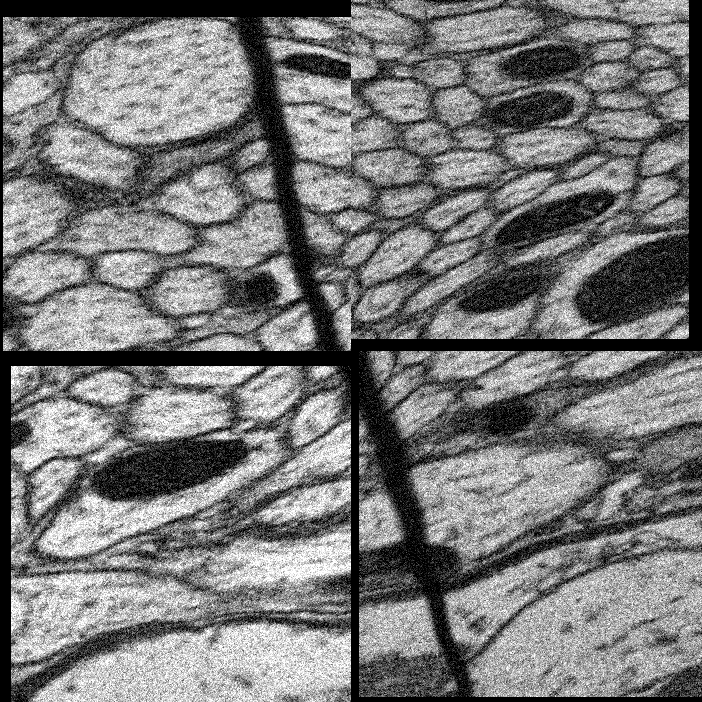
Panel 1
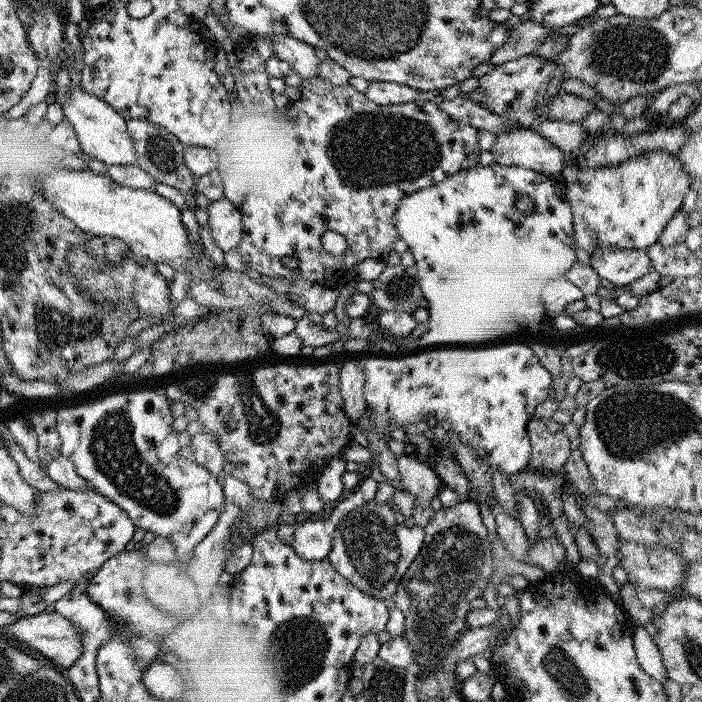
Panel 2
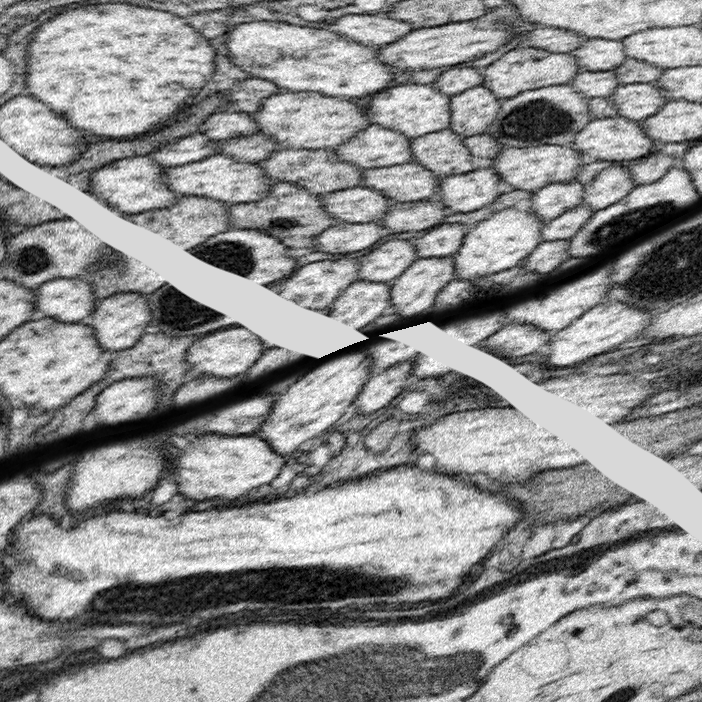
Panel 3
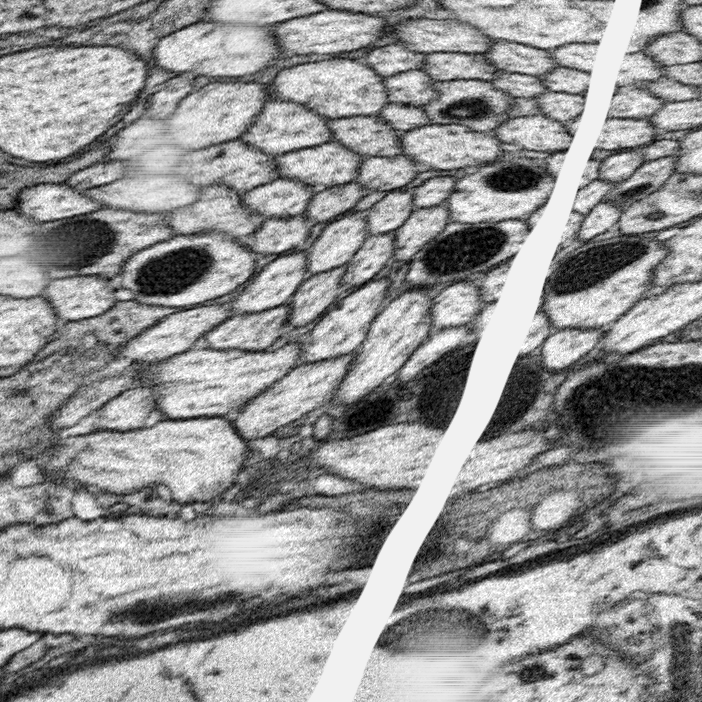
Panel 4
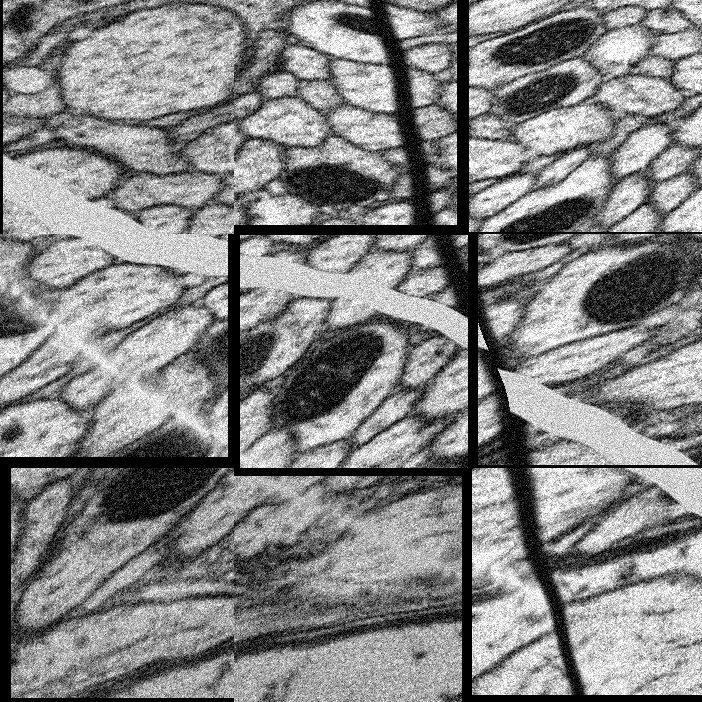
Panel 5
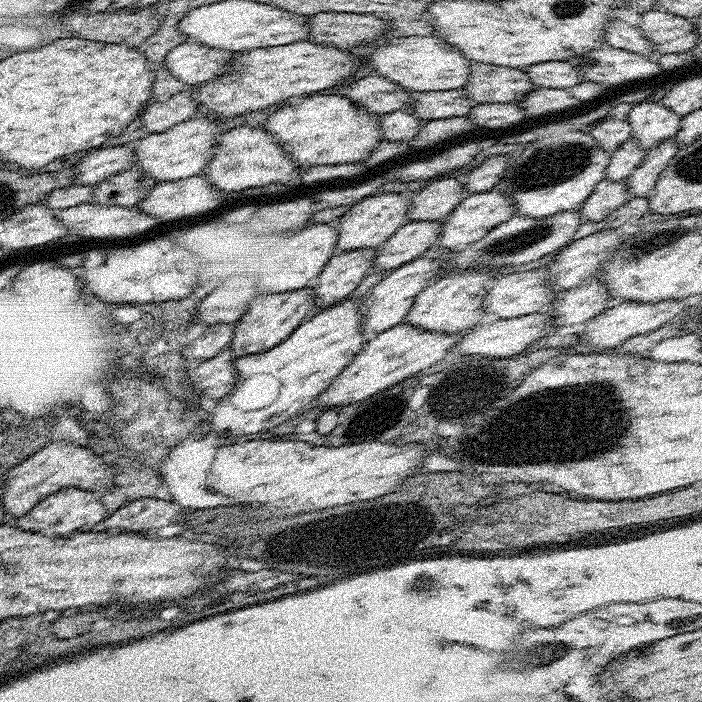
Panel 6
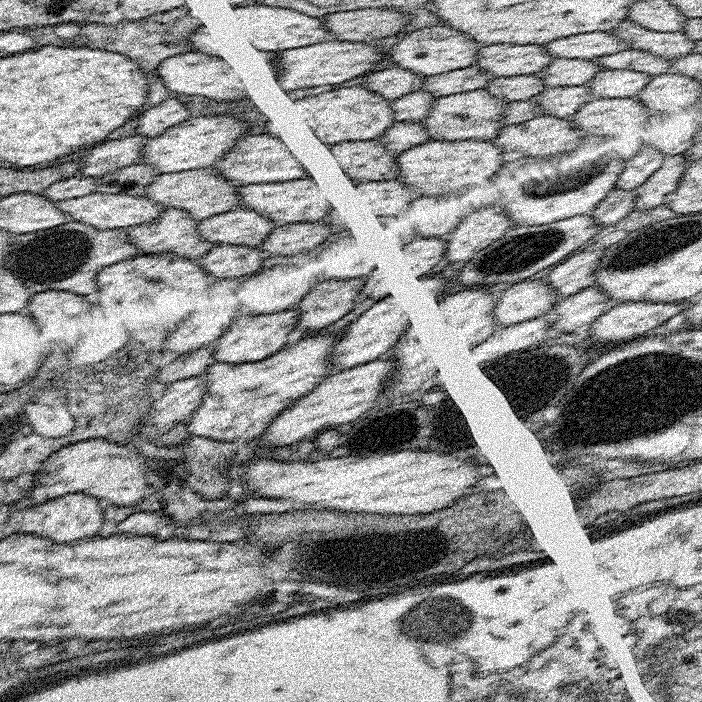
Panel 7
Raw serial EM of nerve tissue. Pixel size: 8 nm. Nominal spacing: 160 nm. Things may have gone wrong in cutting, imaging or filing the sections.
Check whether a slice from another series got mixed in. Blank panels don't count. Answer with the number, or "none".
2

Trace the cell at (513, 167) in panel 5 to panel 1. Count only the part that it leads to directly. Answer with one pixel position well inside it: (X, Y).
(456, 170)

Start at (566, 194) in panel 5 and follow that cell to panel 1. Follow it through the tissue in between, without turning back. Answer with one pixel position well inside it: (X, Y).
(571, 206)

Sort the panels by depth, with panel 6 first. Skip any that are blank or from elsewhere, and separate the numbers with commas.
6, 7, 4, 3, 1, 5

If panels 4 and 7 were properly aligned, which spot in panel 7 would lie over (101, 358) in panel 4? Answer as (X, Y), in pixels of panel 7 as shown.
(119, 366)

